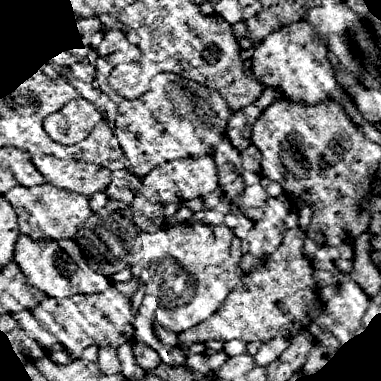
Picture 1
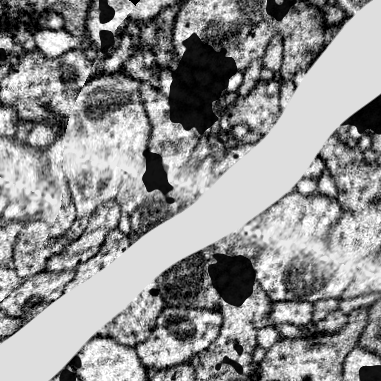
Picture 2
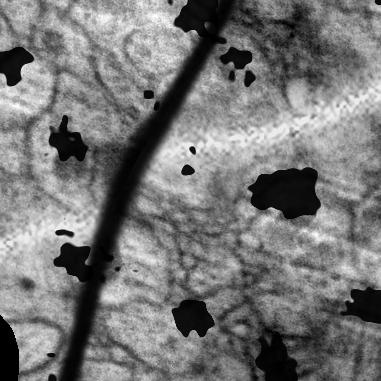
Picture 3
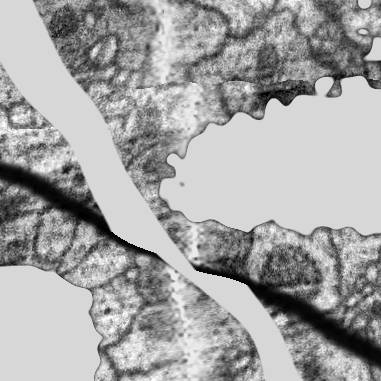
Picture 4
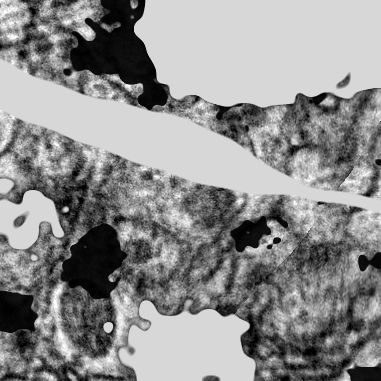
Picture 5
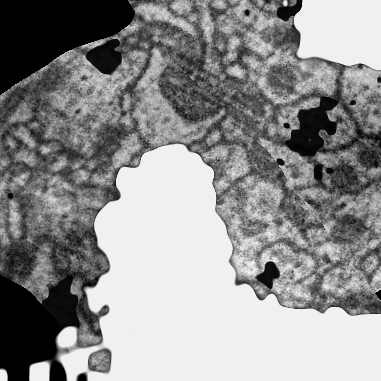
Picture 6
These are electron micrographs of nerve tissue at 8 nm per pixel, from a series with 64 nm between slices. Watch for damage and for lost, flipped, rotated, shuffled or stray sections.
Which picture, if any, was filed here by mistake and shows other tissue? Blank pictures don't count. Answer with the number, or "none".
none

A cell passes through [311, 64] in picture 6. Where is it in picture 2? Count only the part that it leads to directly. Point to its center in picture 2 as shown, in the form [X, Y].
[179, 335]

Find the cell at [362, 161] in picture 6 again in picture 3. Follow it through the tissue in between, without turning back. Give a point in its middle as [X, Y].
[55, 38]

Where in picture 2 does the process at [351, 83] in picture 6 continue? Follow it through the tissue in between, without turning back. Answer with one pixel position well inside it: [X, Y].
[115, 374]

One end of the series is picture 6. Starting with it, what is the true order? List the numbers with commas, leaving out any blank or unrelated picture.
6, 5, 4, 1, 3, 2

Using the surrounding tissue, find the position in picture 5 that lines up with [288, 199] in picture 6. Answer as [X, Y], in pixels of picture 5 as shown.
[109, 175]

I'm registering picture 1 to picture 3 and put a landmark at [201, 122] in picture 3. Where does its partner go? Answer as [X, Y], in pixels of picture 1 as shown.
[179, 87]

